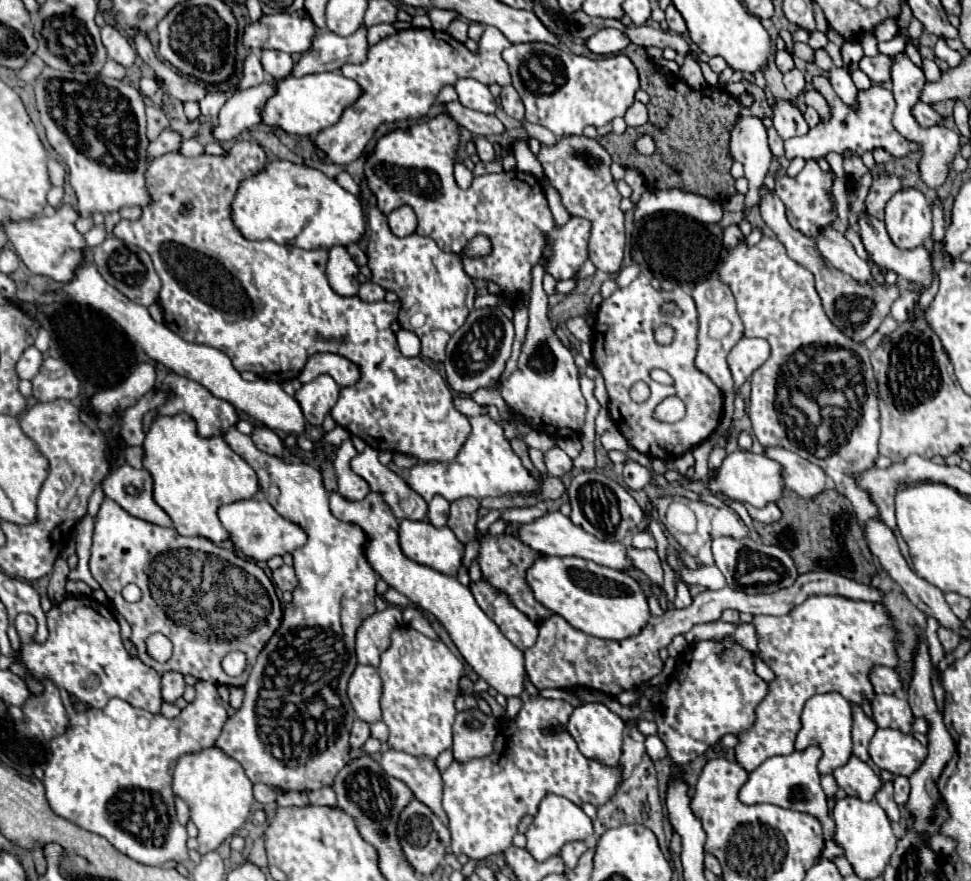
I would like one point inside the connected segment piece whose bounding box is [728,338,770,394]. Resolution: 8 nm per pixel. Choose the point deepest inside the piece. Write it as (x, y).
(749, 354)

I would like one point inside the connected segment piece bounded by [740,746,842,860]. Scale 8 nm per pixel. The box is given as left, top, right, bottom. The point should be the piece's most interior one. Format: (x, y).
(793, 782)

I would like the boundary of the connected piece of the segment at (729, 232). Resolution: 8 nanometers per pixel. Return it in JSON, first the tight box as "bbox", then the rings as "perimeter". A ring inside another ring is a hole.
{"bbox":[723,225,744,250],"perimeter":[[[738,225],[729,226],[723,234],[723,245],[726,250],[735,247],[739,242],[740,238],[744,238]]]}

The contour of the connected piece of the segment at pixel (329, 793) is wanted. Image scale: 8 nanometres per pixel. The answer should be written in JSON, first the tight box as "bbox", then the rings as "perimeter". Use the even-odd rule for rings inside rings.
{"bbox":[308,786,336,806],"perimeter":[[[330,786],[314,790],[308,796],[310,796],[310,804],[320,804],[320,806],[334,806],[336,804],[336,794]]]}

